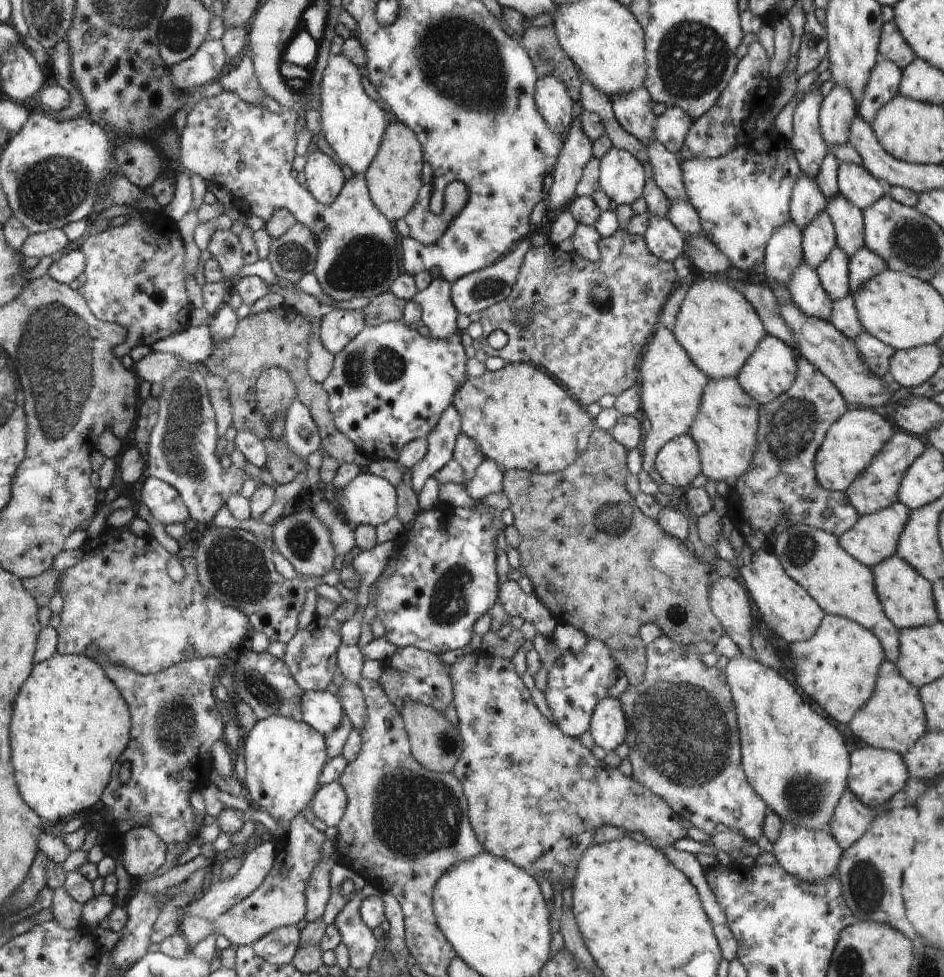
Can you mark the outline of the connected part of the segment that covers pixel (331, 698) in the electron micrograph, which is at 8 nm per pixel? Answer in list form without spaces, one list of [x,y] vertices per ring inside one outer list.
[[[304,691],[301,708],[302,721],[322,737],[332,735],[346,716],[340,699],[327,691]]]

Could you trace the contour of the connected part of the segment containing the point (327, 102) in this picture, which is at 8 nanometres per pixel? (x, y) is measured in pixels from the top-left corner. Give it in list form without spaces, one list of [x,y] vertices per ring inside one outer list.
[[[344,54],[330,57],[327,67],[322,70],[322,106],[319,111],[323,136],[341,163],[350,167],[354,175],[365,175],[380,149],[382,136],[388,129],[386,114],[374,100],[366,96],[358,68]]]

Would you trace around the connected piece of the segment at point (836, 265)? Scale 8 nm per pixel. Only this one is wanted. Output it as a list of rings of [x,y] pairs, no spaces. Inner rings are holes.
[[[836,246],[825,262],[815,270],[822,287],[831,301],[851,296],[849,284],[849,258]]]

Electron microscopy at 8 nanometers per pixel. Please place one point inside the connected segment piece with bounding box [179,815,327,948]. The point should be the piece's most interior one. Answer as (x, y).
(280, 901)

